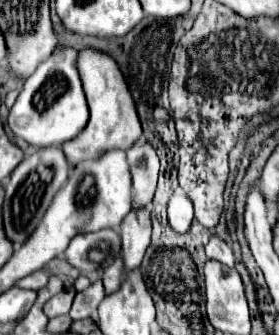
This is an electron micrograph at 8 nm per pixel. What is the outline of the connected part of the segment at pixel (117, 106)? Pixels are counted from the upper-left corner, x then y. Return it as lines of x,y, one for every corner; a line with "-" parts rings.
85,47
77,55
77,71
81,75
81,83
87,95
91,119
75,139
63,143
67,161
73,167
85,159
95,159
109,149
125,149
129,147
129,143
135,143
141,137
141,121
137,115
137,107
117,61
103,51

